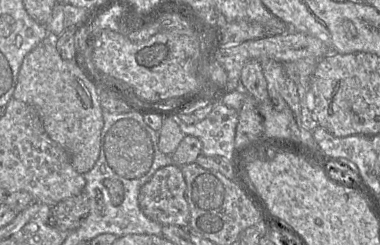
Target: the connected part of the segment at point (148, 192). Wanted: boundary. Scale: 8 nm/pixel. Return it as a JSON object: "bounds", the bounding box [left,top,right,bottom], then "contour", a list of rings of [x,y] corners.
{"bounds":[138,165,190,228],"contour":[[[168,165],[159,168],[140,188],[138,204],[141,211],[162,226],[187,228],[190,210],[185,198],[186,183],[181,168]]]}

